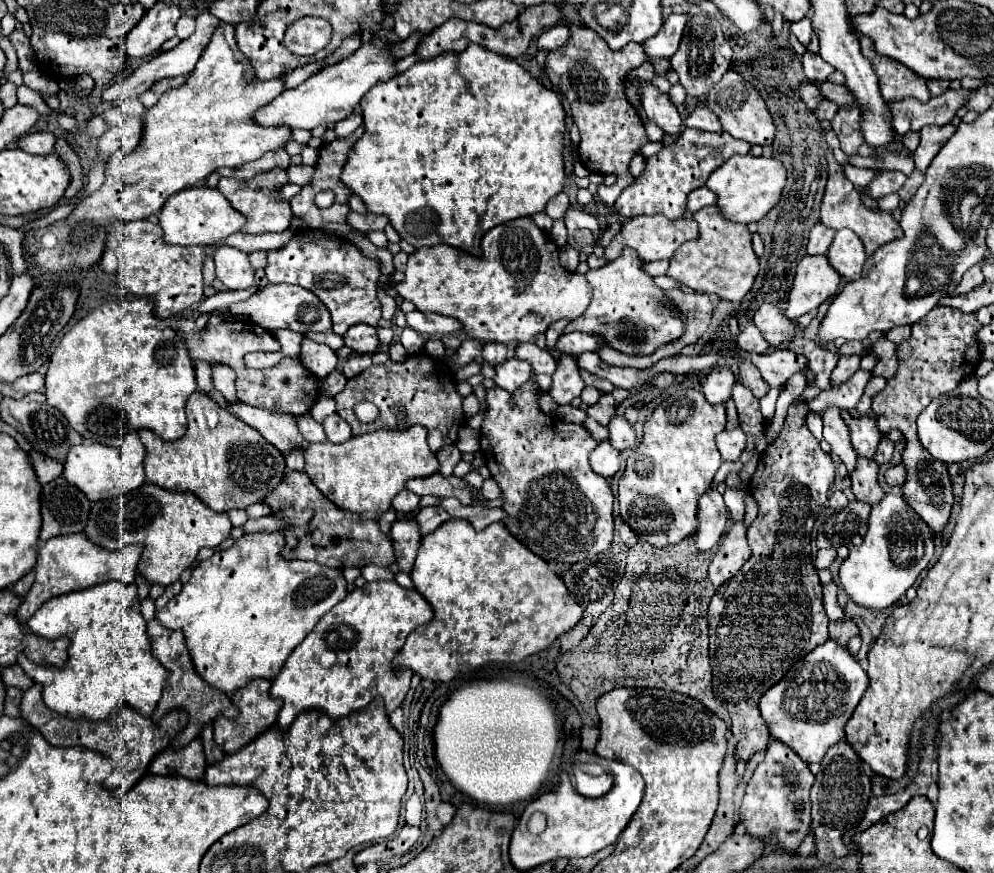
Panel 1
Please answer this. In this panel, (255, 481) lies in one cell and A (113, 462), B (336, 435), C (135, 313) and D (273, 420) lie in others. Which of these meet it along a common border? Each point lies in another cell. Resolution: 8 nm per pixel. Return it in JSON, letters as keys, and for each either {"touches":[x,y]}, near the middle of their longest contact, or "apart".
{"A":{"touches":[144,456]},"B":"apart","C":{"touches":[186,419]},"D":{"touches":[257,430]}}

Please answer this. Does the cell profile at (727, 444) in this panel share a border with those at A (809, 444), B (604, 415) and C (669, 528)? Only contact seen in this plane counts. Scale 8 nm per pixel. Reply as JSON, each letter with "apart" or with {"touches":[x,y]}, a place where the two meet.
{"A":"apart","B":"apart","C":{"touches":[716,444]}}

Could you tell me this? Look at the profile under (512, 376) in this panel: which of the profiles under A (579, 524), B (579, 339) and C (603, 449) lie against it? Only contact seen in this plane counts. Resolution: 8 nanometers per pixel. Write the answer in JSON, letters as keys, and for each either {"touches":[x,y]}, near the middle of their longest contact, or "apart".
{"A":{"touches":[515,389]},"B":"apart","C":"apart"}

